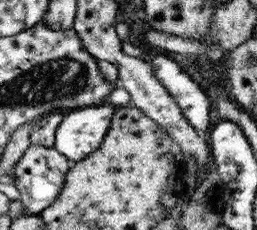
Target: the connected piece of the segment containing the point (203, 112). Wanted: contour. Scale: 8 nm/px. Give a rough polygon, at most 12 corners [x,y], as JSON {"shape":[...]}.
{"shape":[[169,56],[153,75],[201,134],[209,121],[203,89]]}

